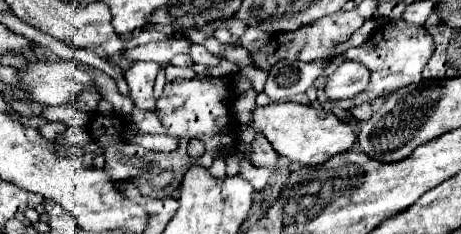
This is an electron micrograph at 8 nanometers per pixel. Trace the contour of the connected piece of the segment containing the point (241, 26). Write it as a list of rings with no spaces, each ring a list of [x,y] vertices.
[[[231,18],[225,21],[229,31],[232,33],[236,41],[232,41],[233,46],[241,45],[242,37],[247,29],[247,21]]]

